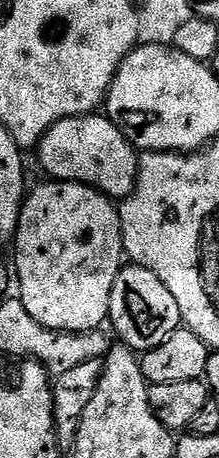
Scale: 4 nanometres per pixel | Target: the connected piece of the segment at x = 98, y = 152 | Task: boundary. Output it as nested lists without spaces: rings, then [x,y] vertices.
[[[98,112],[89,113],[86,117],[70,117],[61,119],[48,133],[39,140],[37,154],[39,165],[47,172],[48,178],[57,181],[72,181],[78,185],[87,185],[112,199],[128,197],[135,190],[139,174],[140,154],[131,140],[117,128],[105,115]]]

